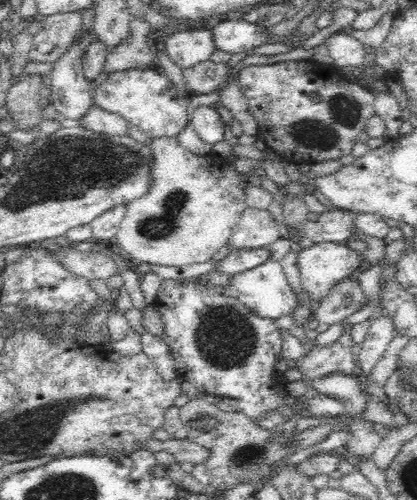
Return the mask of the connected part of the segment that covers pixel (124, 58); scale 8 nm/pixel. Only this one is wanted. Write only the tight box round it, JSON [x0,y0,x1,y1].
[104,17,156,73]

